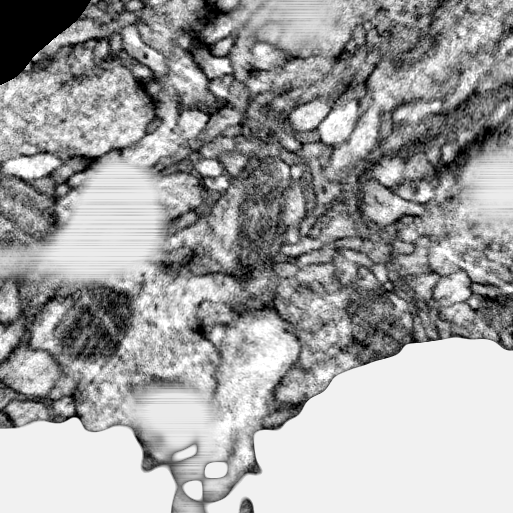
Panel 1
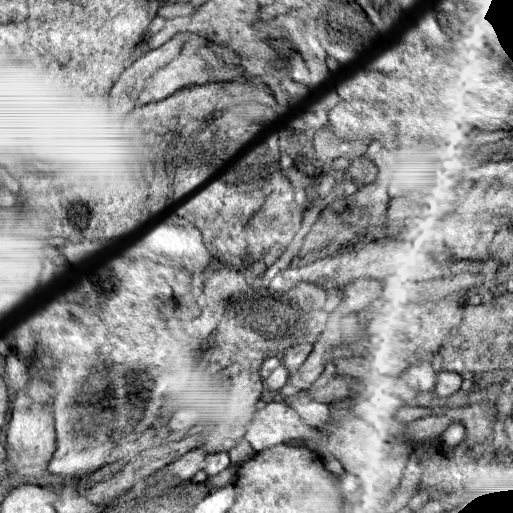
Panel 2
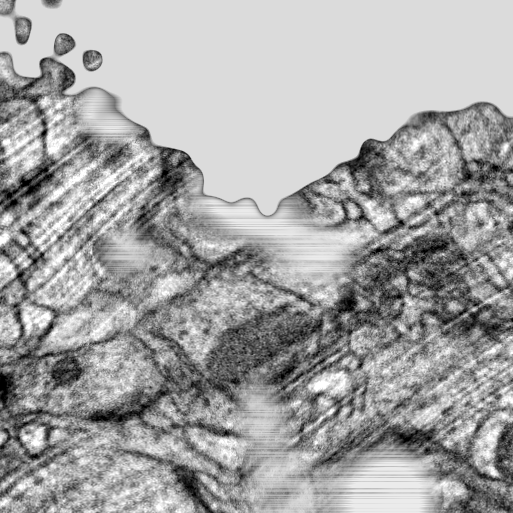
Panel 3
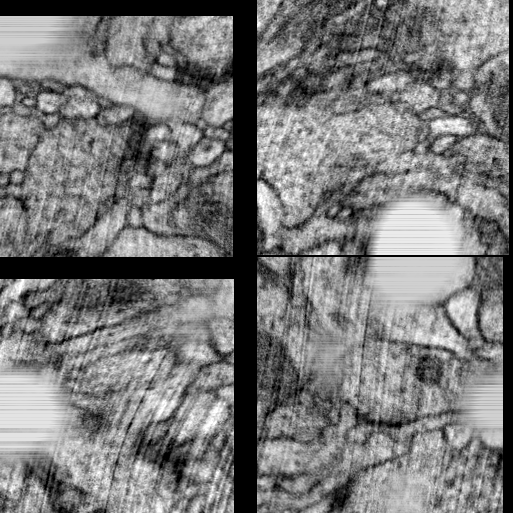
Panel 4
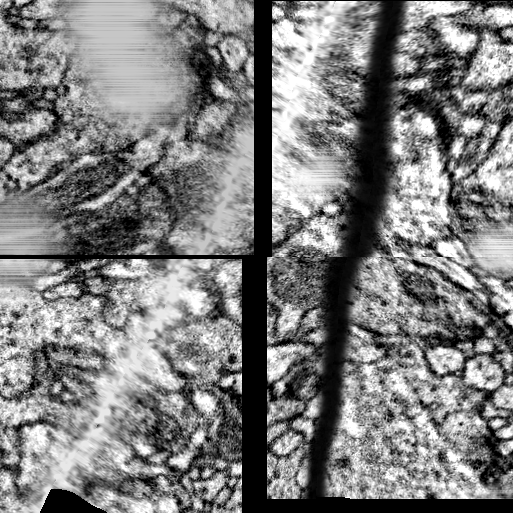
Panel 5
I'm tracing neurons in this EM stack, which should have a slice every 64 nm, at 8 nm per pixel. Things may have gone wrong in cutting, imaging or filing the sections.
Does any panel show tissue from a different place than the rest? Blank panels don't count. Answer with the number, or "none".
none

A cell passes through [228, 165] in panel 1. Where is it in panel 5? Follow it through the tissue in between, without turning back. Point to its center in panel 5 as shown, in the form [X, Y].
[211, 122]

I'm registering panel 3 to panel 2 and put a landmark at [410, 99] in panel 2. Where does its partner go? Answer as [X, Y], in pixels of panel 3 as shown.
[445, 374]

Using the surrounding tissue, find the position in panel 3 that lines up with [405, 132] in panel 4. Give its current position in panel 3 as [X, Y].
[367, 383]

